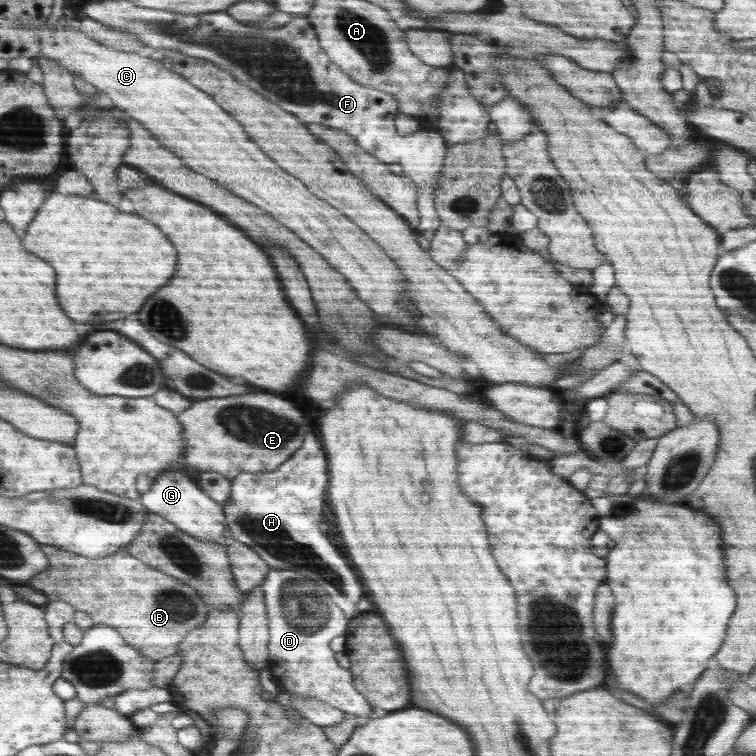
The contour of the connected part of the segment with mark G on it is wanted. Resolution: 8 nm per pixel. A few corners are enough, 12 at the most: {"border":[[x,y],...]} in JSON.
{"border":[[185,472],[156,475],[139,501],[195,539],[227,536],[222,505]]}

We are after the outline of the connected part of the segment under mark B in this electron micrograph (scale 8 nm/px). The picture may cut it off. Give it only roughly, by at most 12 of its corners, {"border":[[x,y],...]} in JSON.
{"border":[[45,544],[28,580],[120,628],[150,662],[210,611],[191,586],[125,550]]}

